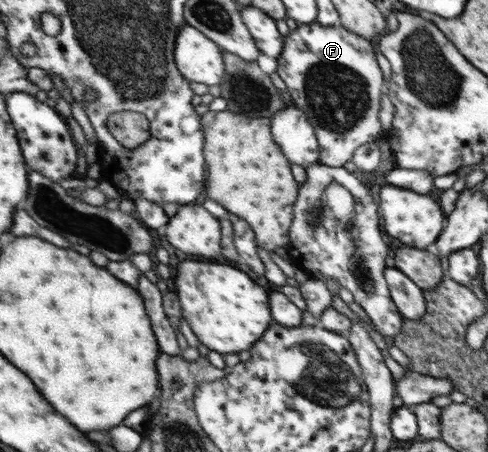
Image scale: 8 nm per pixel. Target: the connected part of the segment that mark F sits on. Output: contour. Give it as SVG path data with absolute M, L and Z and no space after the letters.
M310 22L299 24L295 30L289 31L285 39L285 47L281 55L276 57L277 75L283 81L291 98L291 103L305 113L309 122L314 126L318 145L321 147L321 164L325 166L341 166L347 163L353 151L373 141L379 133L377 109L381 95L381 71L375 63L373 47L369 40L359 37L340 26L321 26Z

